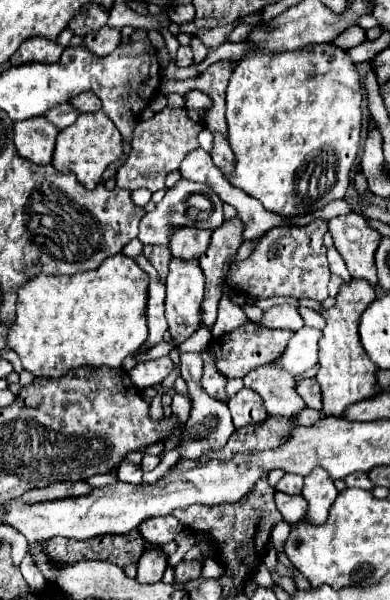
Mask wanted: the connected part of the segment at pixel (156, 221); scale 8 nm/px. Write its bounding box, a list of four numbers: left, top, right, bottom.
[138,178,224,244]

